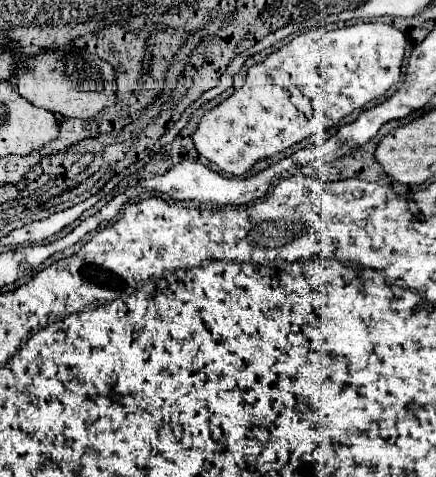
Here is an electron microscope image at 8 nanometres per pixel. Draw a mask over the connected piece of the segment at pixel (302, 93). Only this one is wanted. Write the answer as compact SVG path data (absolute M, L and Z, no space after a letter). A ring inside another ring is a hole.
M375 21L375 23L357 23L357 25L349 25L349 27L339 27L339 29L323 29L323 27L319 27L319 29L311 29L311 31L307 31L307 33L301 33L299 37L295 37L295 39L293 39L291 43L287 43L285 47L281 47L281 49L275 51L275 53L271 53L263 63L257 63L257 65L249 67L247 77L245 77L245 85L243 85L241 89L237 89L229 99L225 99L223 103L219 103L215 109L207 111L207 113L201 117L201 123L199 123L199 127L197 127L195 135L193 135L193 141L195 141L195 147L197 147L199 155L207 157L211 163L215 163L215 165L217 165L219 169L223 169L225 173L241 177L241 175L245 175L247 171L251 171L251 167L253 167L257 161L261 161L261 159L267 159L267 157L275 155L278 157L279 153L281 153L282 157L281 151L285 150L286 155L284 155L285 158L283 159L287 159L287 157L291 157L300 149L313 147L313 143L315 145L315 135L318 135L318 137L321 137L321 135L323 137L324 135L325 137L325 133L327 133L331 127L335 127L343 117L347 117L347 115L353 113L355 109L363 107L365 103L369 103L369 101L373 101L373 99L379 99L391 85L395 85L395 83L399 81L399 77L401 77L401 63L403 63L403 55L405 55L405 45L407 45L407 39L405 39L405 35L403 35L401 31L397 31L397 29L391 27L391 25L377 23L377 21Z

